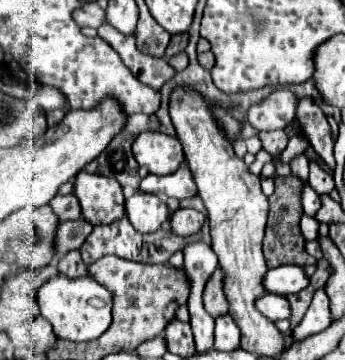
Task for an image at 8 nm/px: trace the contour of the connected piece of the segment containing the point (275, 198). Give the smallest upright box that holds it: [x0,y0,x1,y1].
[264,176,316,268]

